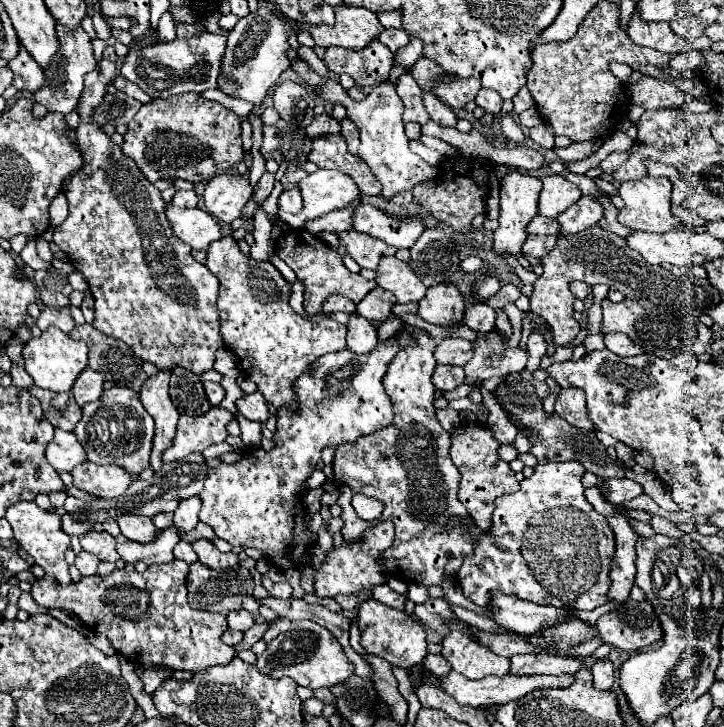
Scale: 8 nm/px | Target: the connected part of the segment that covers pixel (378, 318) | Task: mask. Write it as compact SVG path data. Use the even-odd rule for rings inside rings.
M375 288L371 290L371 294L367 294L359 304L357 304L357 314L365 316L371 322L385 322L391 314L391 306L395 304L395 296L391 296L391 292L383 290L383 288Z

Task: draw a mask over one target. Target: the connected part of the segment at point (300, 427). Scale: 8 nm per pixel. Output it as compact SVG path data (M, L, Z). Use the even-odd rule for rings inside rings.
M397 332L387 342L377 342L375 350L369 354L355 354L351 350L341 350L323 356L319 360L315 372L307 372L307 376L301 376L295 382L295 392L299 396L299 410L291 412L281 408L279 420L277 420L277 432L273 436L275 448L271 452L265 450L247 450L243 454L243 460L235 464L221 464L219 468L209 470L209 476L205 480L205 488L199 494L203 508L199 512L199 520L209 524L215 534L229 544L237 546L255 546L259 548L273 564L281 570L295 568L303 560L305 550L309 548L311 534L307 532L305 524L305 508L301 508L299 500L299 488L309 478L309 474L315 470L315 464L321 458L321 450L325 446L337 446L341 442L353 442L359 436L371 434L393 420L393 402L387 396L383 388L383 376L391 364L391 360L407 346L415 346L415 338L409 332Z

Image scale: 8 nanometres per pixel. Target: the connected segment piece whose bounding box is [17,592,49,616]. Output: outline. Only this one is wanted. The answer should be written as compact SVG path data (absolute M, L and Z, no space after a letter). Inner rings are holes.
M21 592L21 596L19 596L19 602L17 602L17 608L19 610L25 610L27 614L47 614L49 610L47 608L43 608L43 606L39 606L33 598L31 598L31 594L29 592Z

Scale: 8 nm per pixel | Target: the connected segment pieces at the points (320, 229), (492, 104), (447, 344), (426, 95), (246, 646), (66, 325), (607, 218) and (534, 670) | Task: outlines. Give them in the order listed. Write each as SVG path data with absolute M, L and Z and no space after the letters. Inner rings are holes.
M351 204L351 208L343 208L339 212L329 212L325 216L313 218L305 224L305 230L313 236L323 234L323 232L343 232L347 228L351 228L351 218L353 218L353 210L359 204Z
M481 88L475 102L485 110L485 112L491 112L491 114L499 114L501 110L501 104L503 104L503 98L499 96L499 92L493 92L491 88Z
M445 338L433 352L437 364L465 366L473 358L473 342L465 338Z
M429 88L423 90L423 102L425 102L425 108L427 108L427 112L429 112L433 122L437 122L441 126L455 126L457 124L457 116L453 114L453 110L449 106L445 106L435 96L433 90L429 90Z
M267 622L267 624L255 624L253 628L249 628L249 630L245 632L243 640L235 646L235 650L237 650L237 652L251 650L251 646L253 646L257 640L261 640L261 636L263 636L263 632L265 632L267 628L269 628L269 622Z
M45 306L39 314L39 320L37 320L37 326L41 330L49 328L49 326L57 326L59 330L63 332L71 332L71 328L75 326L73 318L71 318L71 312L69 308L51 308L51 306Z
M603 200L603 218L601 218L601 222L599 222L599 226L601 228L605 228L605 230L609 230L609 232L615 232L615 234L619 234L619 236L631 236L633 234L633 230L631 228L627 228L627 226L621 226L619 222L617 222L617 208L611 204L611 200Z
M519 654L511 658L509 674L513 676L531 676L531 674L575 674L583 664L577 658L555 658L555 656L535 656L535 654Z

